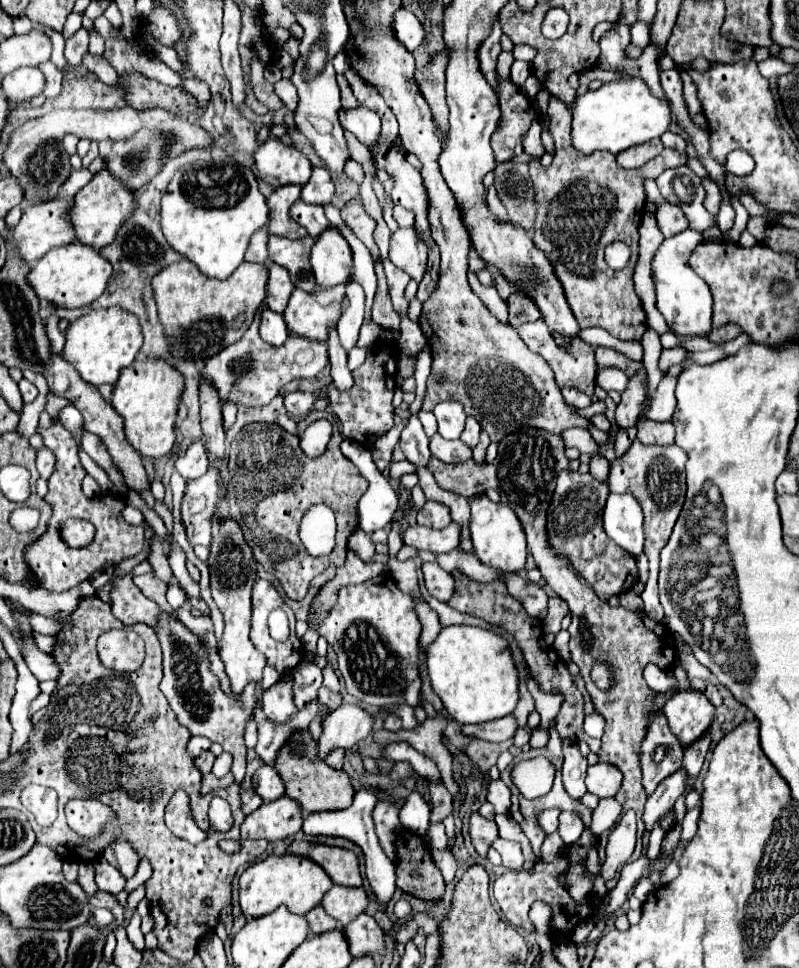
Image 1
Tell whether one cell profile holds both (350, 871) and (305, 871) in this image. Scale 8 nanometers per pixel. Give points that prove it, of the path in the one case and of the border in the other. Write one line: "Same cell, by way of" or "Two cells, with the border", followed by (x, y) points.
Two cells, with the border (286, 853), (297, 857), (309, 858), (309, 861), (314, 861), (318, 866), (321, 866), (321, 869), (325, 870), (325, 873), (328, 874), (335, 885)

